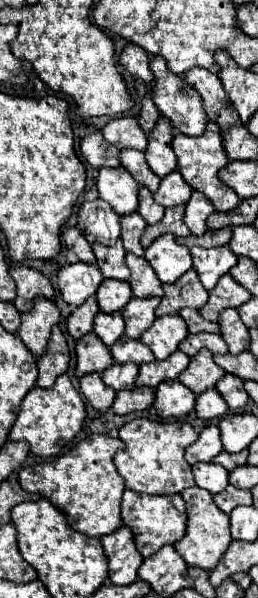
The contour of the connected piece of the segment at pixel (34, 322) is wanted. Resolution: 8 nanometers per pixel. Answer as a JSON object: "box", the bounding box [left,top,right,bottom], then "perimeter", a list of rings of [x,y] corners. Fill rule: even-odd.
{"box":[17,298,59,358],"perimeter":[[[35,298],[33,310],[21,314],[21,326],[17,334],[27,346],[27,350],[39,358],[39,354],[45,354],[51,326],[55,326],[57,322],[59,322],[57,306],[47,298]]]}

